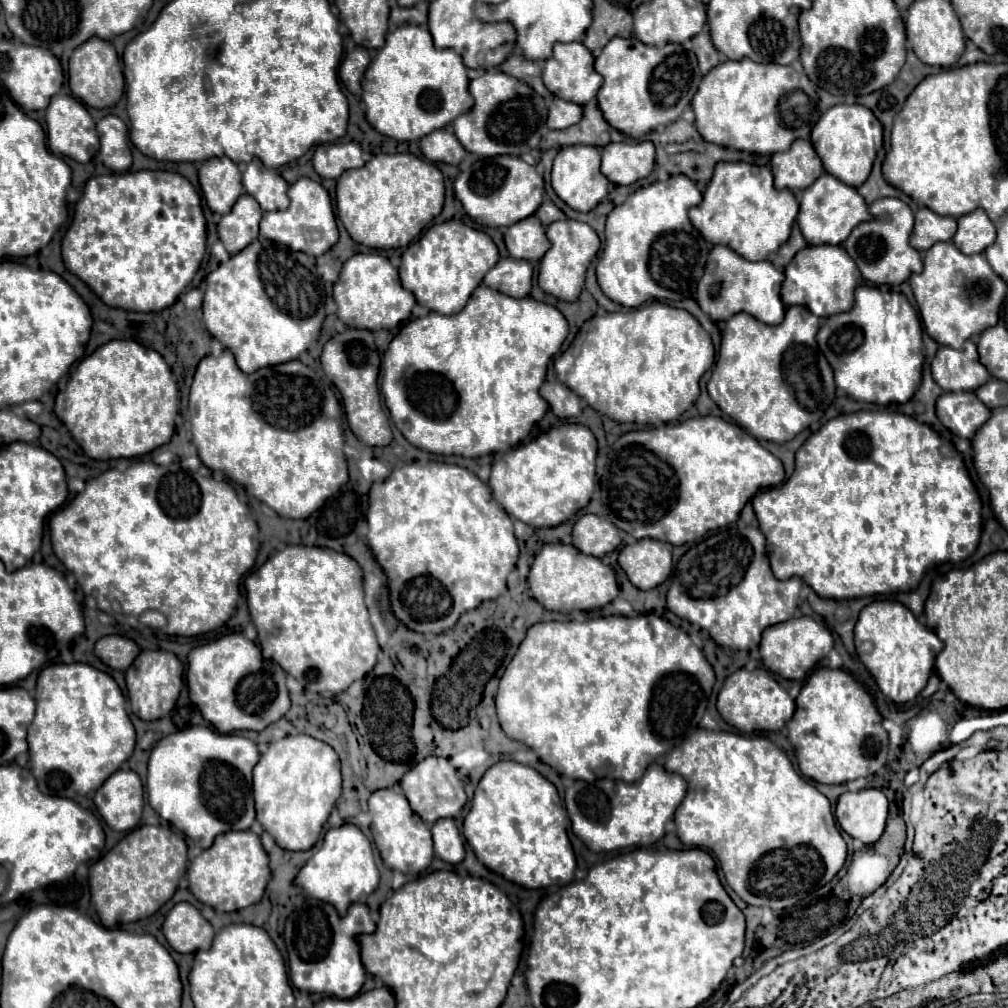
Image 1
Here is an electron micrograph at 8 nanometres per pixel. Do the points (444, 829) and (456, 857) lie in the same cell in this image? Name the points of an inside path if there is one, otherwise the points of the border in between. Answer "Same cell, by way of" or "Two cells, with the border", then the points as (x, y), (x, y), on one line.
Same cell, by way of (455, 841)

